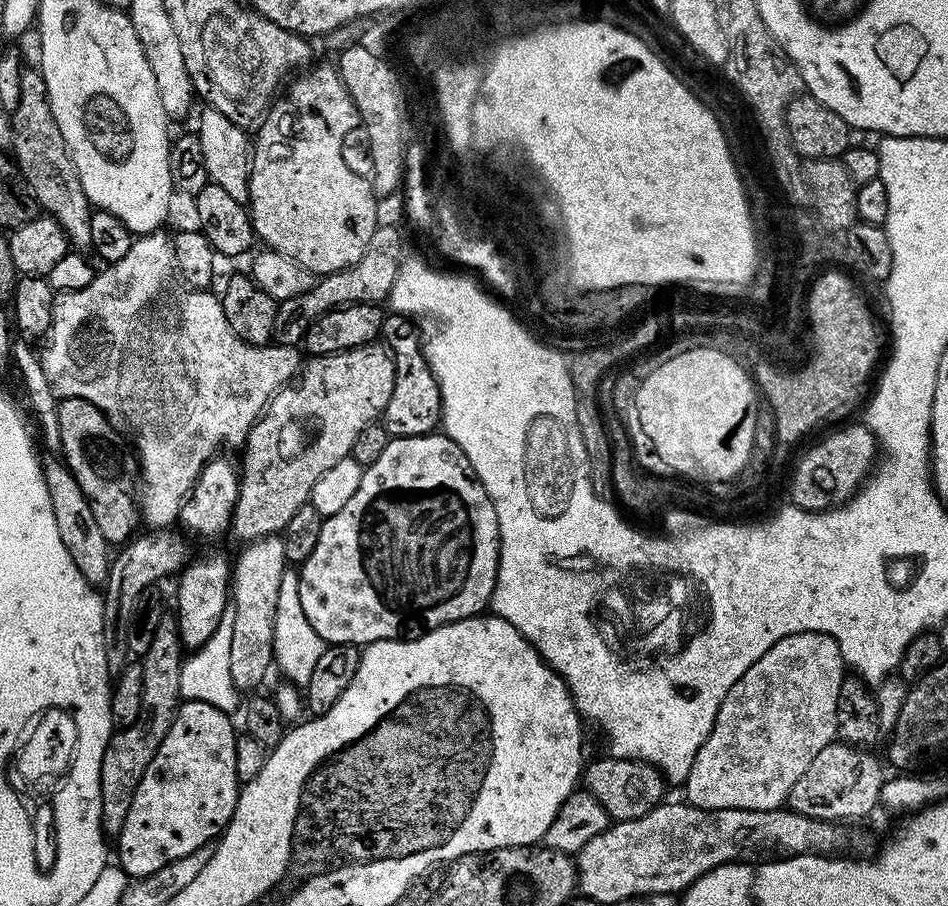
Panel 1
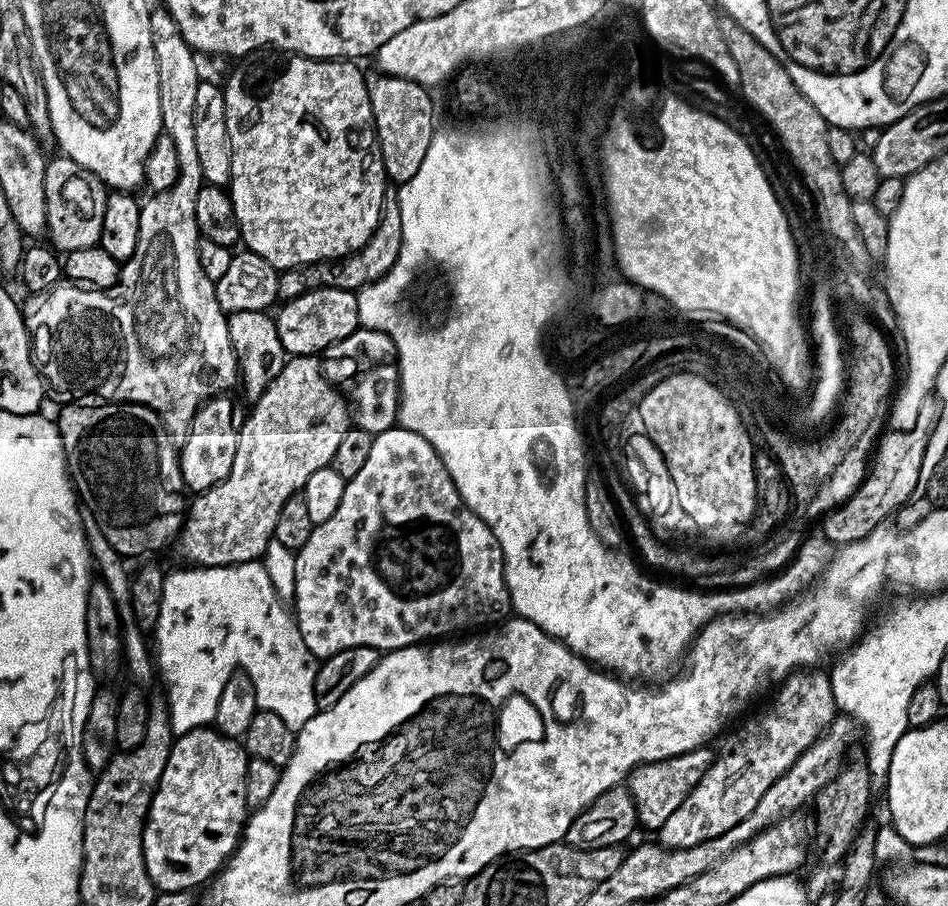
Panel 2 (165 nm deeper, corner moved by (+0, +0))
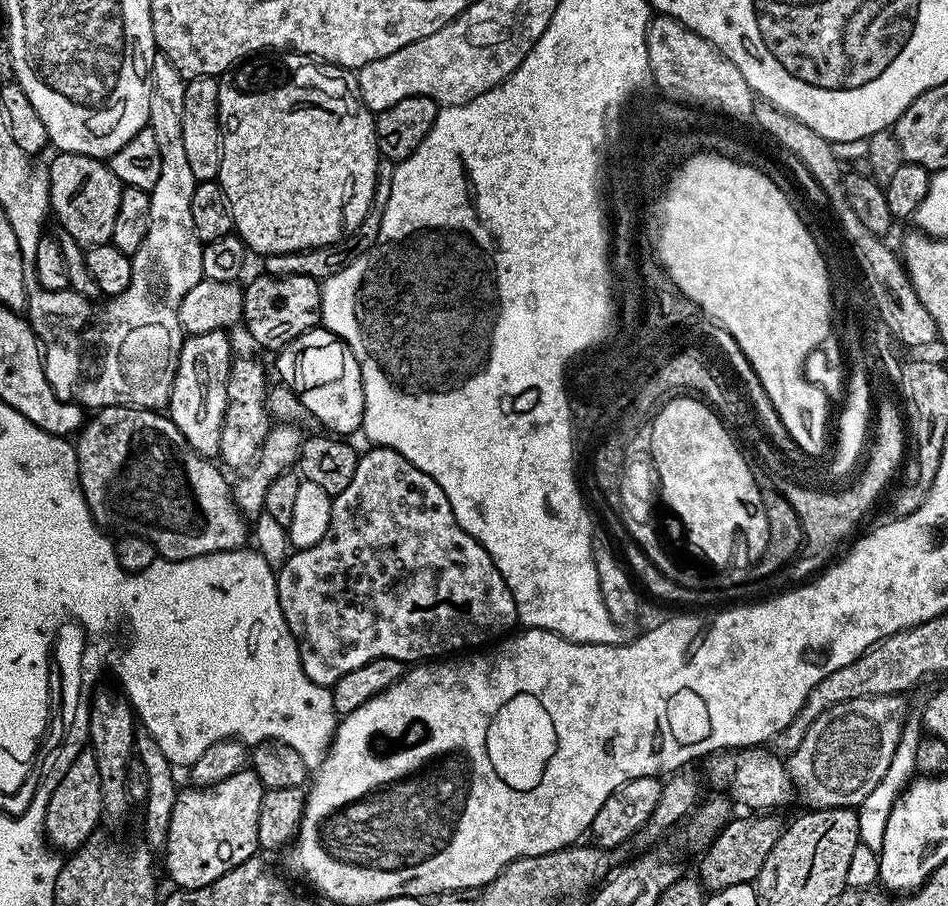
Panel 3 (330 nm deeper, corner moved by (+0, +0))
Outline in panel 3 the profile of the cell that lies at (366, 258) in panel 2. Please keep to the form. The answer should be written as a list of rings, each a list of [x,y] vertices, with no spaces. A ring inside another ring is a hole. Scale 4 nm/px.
[[[381,159],[376,171],[376,193],[372,199],[372,209],[368,211],[366,218],[356,228],[354,234],[349,235],[343,242],[327,244],[325,248],[307,248],[305,252],[287,252],[281,256],[263,257],[263,271],[270,276],[309,276],[323,282],[334,274],[338,274],[338,270],[350,266],[354,262],[354,258],[358,258],[366,250],[370,250],[370,246],[374,246],[374,242],[378,238],[384,207],[386,202],[390,202],[390,186],[394,182],[395,173],[396,164],[391,160]]]

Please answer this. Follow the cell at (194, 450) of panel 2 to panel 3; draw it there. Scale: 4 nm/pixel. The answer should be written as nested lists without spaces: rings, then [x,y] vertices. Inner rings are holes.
[[[217,330],[185,339],[166,409],[174,426],[178,426],[182,438],[186,438],[186,442],[199,456],[209,458],[219,457],[222,442],[222,424],[228,401],[228,372],[234,359],[228,335],[227,331]]]

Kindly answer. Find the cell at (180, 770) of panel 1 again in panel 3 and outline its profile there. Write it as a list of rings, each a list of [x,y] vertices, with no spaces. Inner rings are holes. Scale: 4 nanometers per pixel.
[[[241,770],[234,773],[230,778],[226,778],[220,784],[211,786],[188,786],[188,789],[177,791],[176,801],[174,802],[173,813],[170,814],[169,832],[166,834],[163,847],[168,850],[168,872],[172,875],[172,880],[176,883],[175,887],[180,890],[190,888],[201,888],[210,882],[214,882],[218,878],[222,878],[225,870],[238,866],[242,862],[246,862],[258,852],[258,810],[262,806],[262,798],[265,794],[265,786],[260,780],[258,774],[251,770]]]

